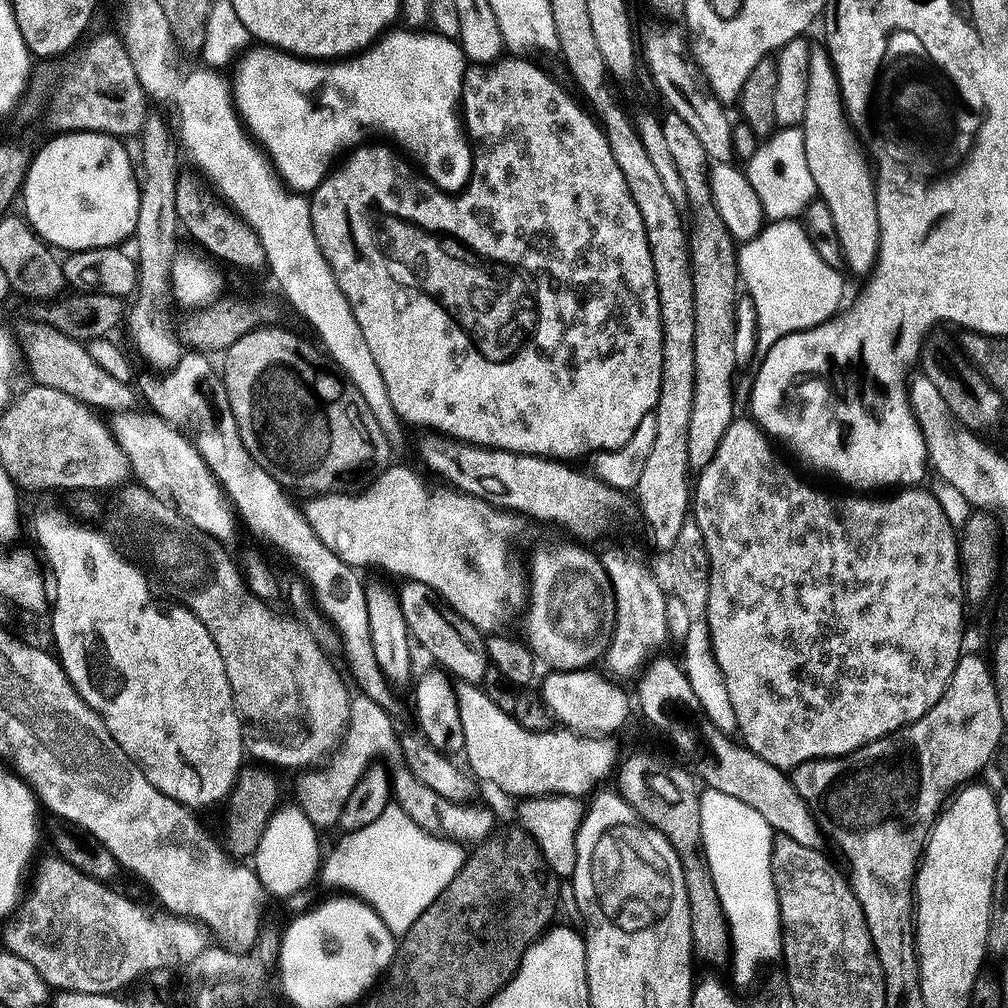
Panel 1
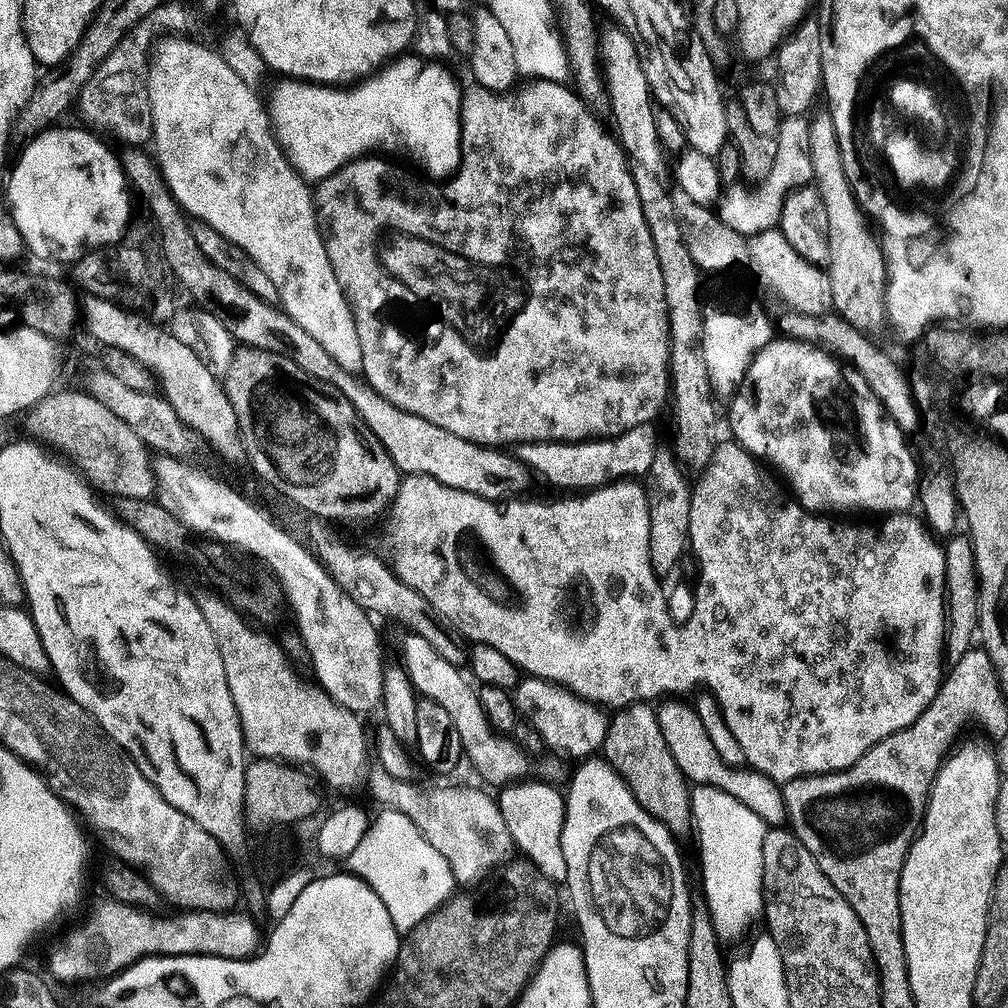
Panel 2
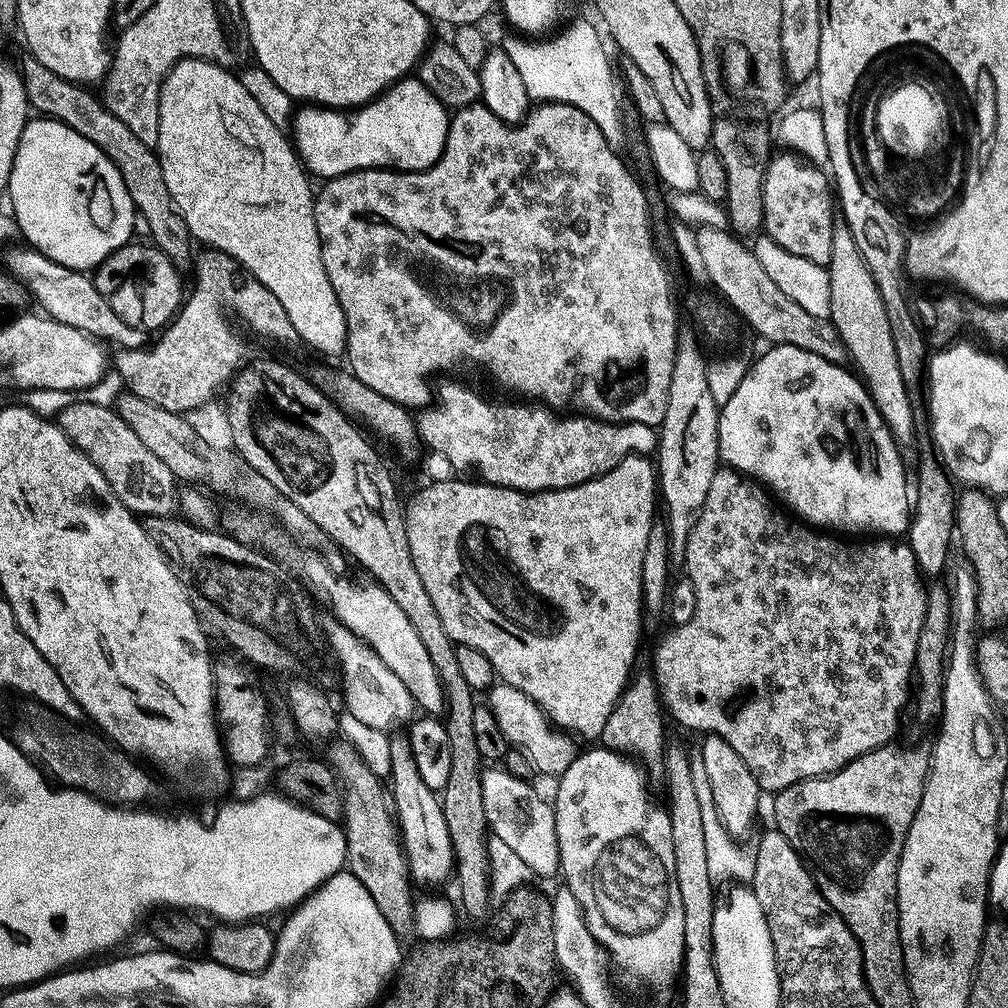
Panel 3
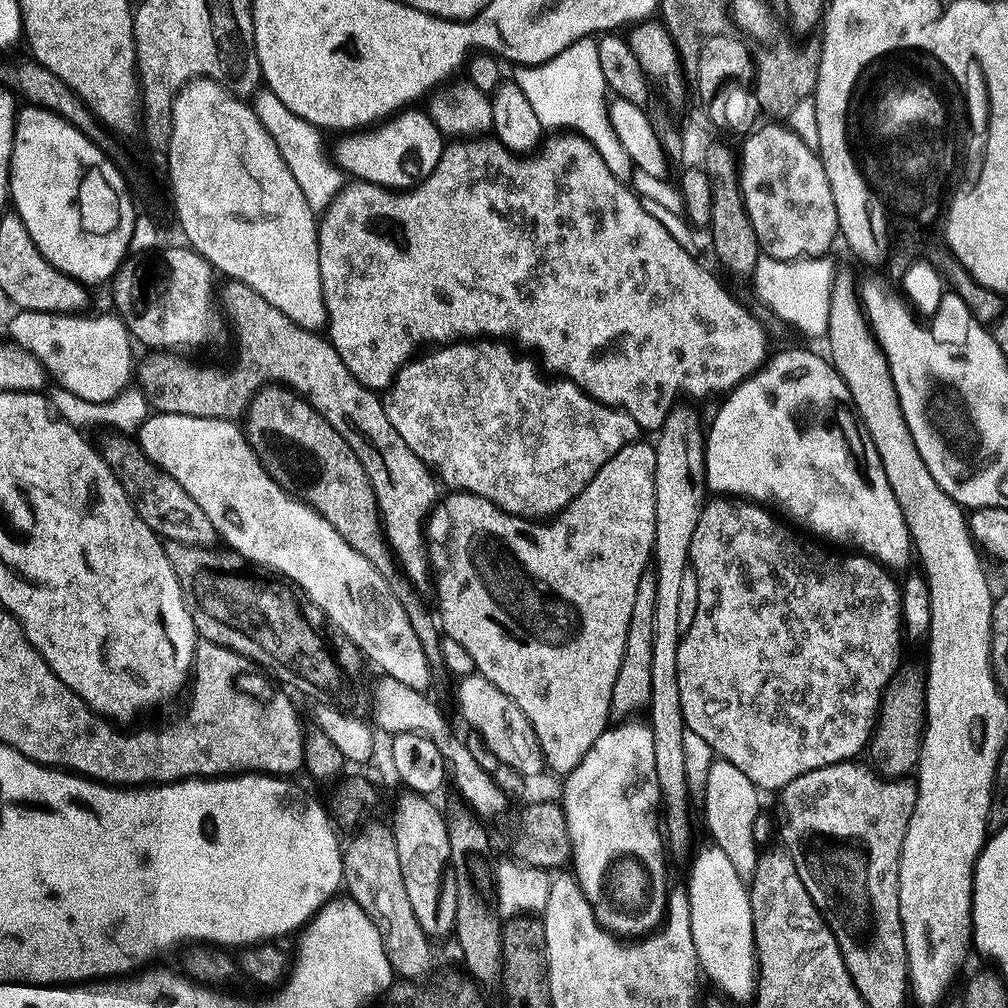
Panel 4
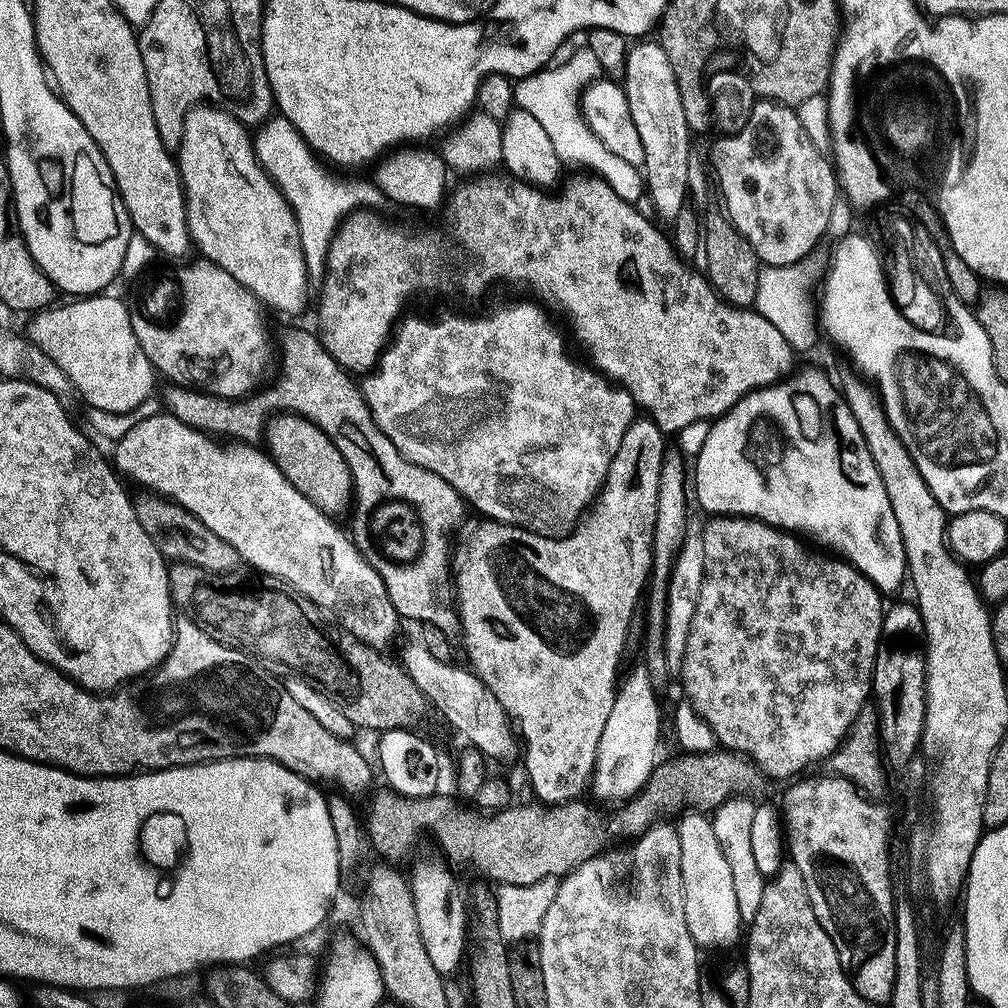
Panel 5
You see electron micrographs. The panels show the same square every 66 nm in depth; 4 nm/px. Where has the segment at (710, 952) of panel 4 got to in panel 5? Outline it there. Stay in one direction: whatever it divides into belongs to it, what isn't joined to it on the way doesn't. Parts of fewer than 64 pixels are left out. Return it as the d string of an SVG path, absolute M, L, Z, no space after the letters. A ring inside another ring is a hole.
M687 807L679 815L676 829L682 842L682 870L686 922L697 947L726 948L740 938L744 923L735 895L734 874L718 842L709 815Z

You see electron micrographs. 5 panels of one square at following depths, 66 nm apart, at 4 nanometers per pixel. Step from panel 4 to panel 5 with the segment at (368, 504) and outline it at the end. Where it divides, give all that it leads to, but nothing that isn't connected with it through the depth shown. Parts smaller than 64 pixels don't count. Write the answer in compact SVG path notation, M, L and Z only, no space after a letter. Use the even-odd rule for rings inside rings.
M280 414L269 423L266 429L267 439L276 440L276 444L288 456L300 455L296 464L279 465L282 474L305 495L314 506L323 509L326 504L337 504L340 508L348 509L354 502L354 485L352 483L352 471L342 458L338 446L326 433L323 432L311 420L305 420L304 417L295 414ZM320 448L325 448L332 456L316 456Z

